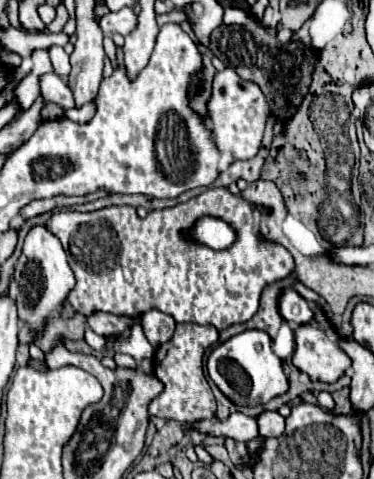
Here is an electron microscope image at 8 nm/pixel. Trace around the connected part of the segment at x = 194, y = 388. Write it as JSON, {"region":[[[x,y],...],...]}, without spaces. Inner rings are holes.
{"region":[[[182,323],[176,325],[176,333],[170,341],[162,343],[154,353],[154,373],[164,383],[164,391],[150,403],[150,415],[176,419],[176,421],[202,421],[210,419],[216,413],[216,399],[210,391],[210,385],[202,371],[202,357],[206,347],[218,341],[218,331],[212,325]]]}

